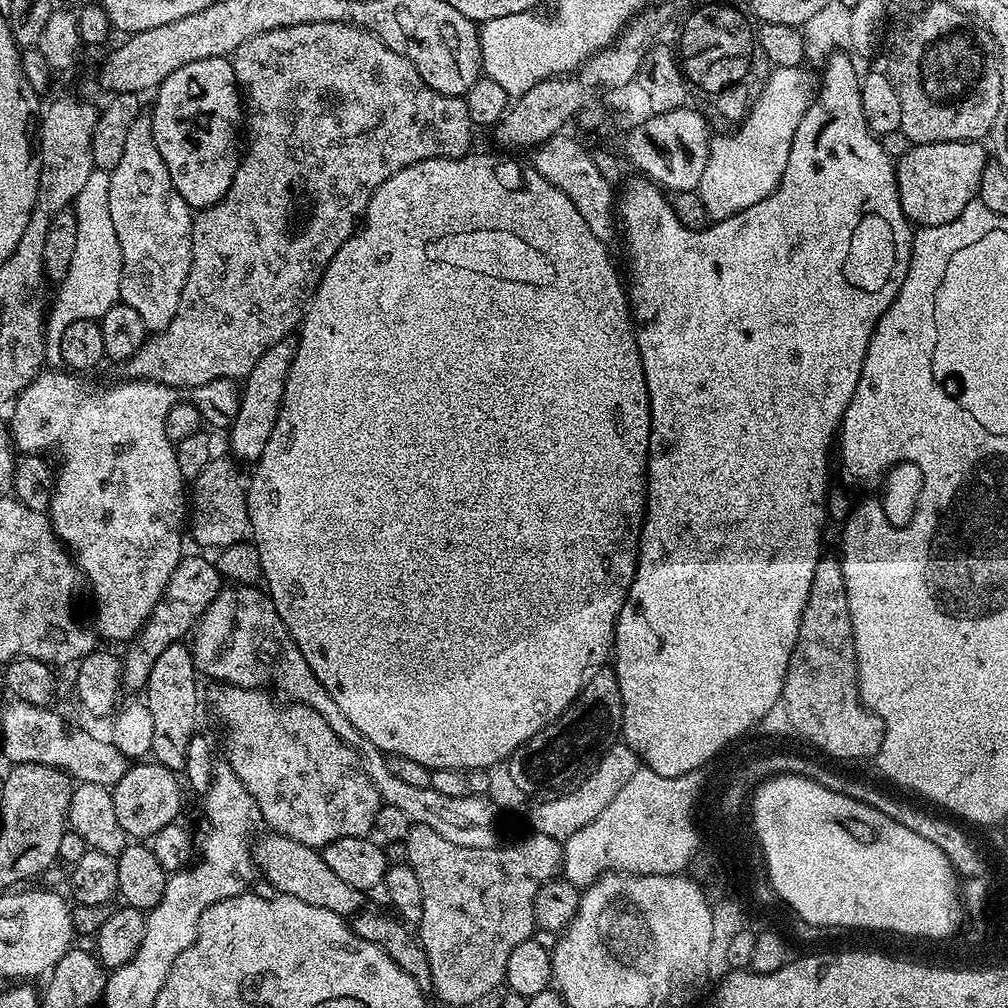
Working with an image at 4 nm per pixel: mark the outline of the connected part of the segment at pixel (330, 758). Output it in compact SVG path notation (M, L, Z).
M217 688L220 689L216 692L216 712L228 719L228 737L224 740L226 763L256 799L261 821L268 824L271 831L281 832L317 850L338 838L371 833L382 803L378 790L374 782L370 782L360 756L330 730L330 722L326 722L318 710L306 704L283 704L258 688Z

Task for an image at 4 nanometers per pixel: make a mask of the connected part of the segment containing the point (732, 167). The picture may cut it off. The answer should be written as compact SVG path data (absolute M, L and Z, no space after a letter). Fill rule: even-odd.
M807 67L777 68L769 71L764 89L758 99L752 104L747 117L739 121L737 132L729 136L711 137L708 145L708 161L706 170L702 170L702 182L699 186L702 202L706 202L706 210L713 221L725 220L728 216L738 214L754 202L762 202L780 184L782 174L786 170L786 158L790 158L790 146L794 138L794 130L798 130L798 122L806 114L806 110L812 105L814 99L814 76L807 72Z

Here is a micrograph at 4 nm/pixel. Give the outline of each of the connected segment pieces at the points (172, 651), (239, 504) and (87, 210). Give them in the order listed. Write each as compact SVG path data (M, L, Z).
M181 641L164 649L152 667L144 689L144 703L153 719L154 733L151 757L175 772L182 772L186 762L186 747L195 735L198 714L198 673L191 649Z
M215 455L206 464L198 478L192 481L188 494L190 532L198 545L212 550L241 543L251 531L245 479L237 468L237 461L233 457L225 456Z
M93 170L86 178L86 186L76 195L74 211L77 216L77 245L68 273L59 281L60 293L55 293L54 303L46 316L46 328L53 337L58 338L70 322L79 320L99 321L101 316L120 300L120 279L122 278L122 250L118 246L118 234L114 234L114 221L110 218L110 175L107 172Z

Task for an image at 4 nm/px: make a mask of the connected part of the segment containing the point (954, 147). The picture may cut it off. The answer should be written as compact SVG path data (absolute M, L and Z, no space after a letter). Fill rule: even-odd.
M975 140L912 144L905 155L895 161L902 210L913 225L920 228L954 222L954 218L966 210L969 202L977 199L982 170L989 162L990 156L985 145Z

